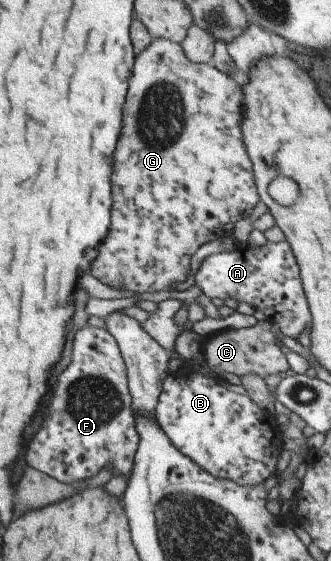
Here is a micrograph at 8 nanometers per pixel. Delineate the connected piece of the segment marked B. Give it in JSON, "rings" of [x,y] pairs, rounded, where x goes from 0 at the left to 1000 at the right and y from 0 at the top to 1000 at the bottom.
{"rings":[[[562,656],[517,665],[492,684],[468,747],[544,806],[650,850],[776,865],[837,838],[825,736],[773,724],[746,702],[683,690],[671,674],[625,674]]]}

